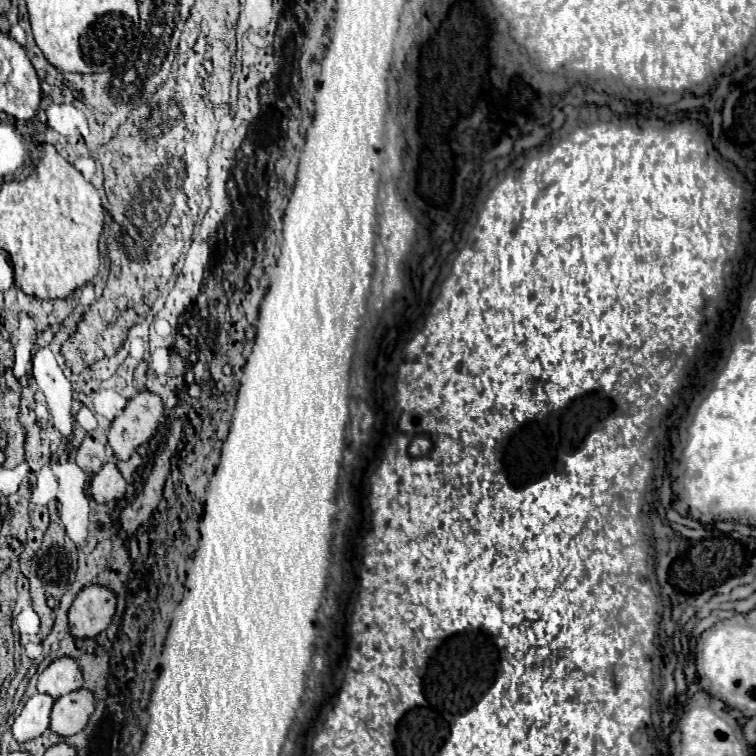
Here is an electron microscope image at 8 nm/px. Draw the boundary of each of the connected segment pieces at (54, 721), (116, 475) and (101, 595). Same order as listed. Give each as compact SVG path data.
M84 687L60 697L50 715L50 731L62 737L76 735L86 727L90 713L94 713L94 703L94 693Z
M106 463L92 479L90 483L90 491L94 501L98 503L108 503L108 501L116 501L122 499L126 493L126 479L122 477L122 473L118 471L118 467L114 463Z
M88 585L84 587L68 615L72 635L78 639L96 637L100 631L104 631L112 615L116 613L116 593L110 587L104 585Z

